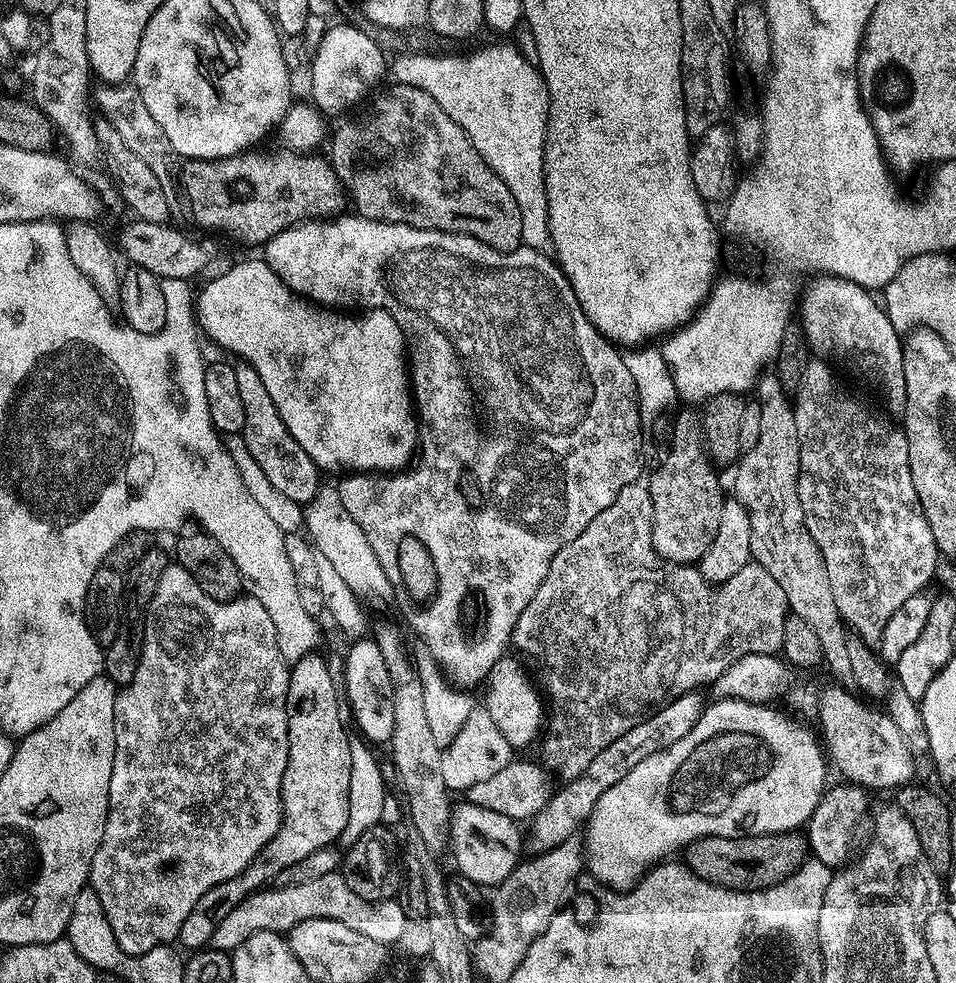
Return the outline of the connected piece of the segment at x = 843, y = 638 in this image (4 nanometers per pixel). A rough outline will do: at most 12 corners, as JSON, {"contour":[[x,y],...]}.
{"contour":[[756,381],[762,434],[734,468],[752,560],[854,681],[850,632],[798,498],[794,404]]}

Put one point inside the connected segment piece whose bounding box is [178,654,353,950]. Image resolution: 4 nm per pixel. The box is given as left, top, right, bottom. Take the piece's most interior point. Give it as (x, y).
(315, 798)

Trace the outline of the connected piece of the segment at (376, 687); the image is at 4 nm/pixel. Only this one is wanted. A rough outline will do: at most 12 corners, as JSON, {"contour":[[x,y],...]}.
{"contour":[[375,639],[344,653],[346,702],[367,741],[394,734],[390,670]]}

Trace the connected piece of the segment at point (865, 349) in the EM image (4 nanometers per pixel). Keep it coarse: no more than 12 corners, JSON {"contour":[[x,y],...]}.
{"contour":[[820,274],[799,327],[825,362],[868,372],[906,410],[901,333],[869,289]]}

